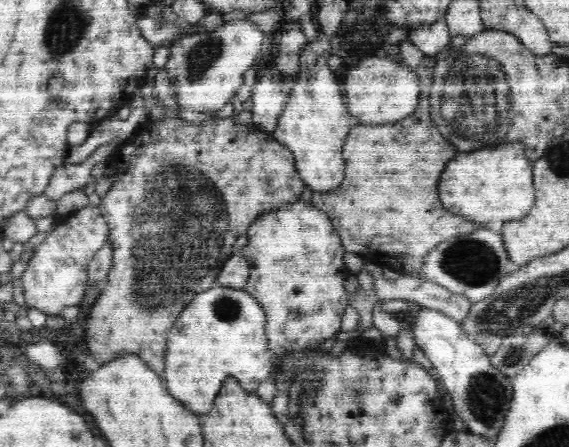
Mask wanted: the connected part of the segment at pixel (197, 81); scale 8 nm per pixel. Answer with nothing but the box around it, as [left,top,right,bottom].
[167,18,265,113]

